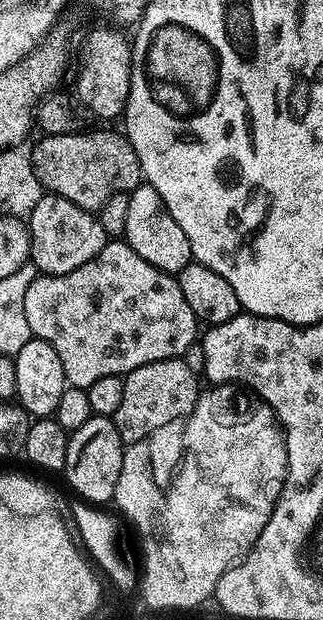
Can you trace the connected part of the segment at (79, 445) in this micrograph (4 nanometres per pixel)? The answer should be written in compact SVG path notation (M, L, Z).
M92 416L69 435L64 477L81 501L91 504L113 503L116 480L120 480L120 464L124 464L126 449L120 432L116 432L113 417Z

